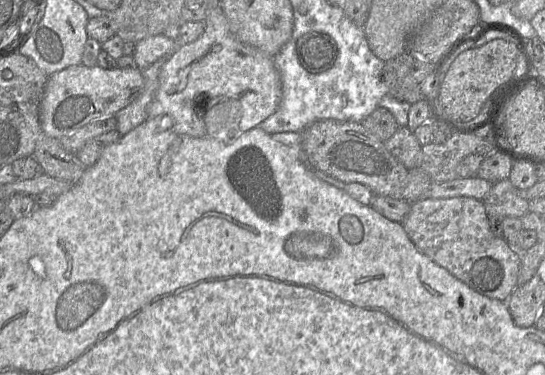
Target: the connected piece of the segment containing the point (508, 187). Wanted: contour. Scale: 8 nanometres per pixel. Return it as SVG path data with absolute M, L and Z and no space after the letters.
M509 179L492 183L483 203L489 217L518 217L529 212L529 201L519 196L519 189Z

